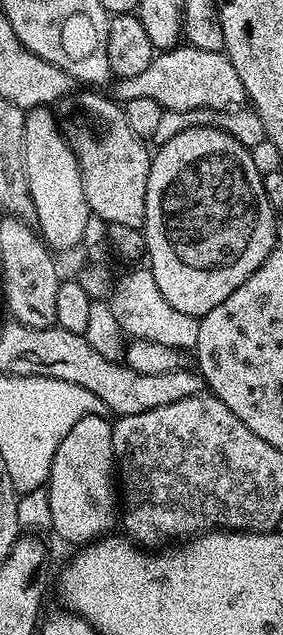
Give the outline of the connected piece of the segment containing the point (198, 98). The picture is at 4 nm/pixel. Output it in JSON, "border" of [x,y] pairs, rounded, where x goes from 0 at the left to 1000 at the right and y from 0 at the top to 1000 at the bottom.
{"border":[[[622,71],[597,80],[562,80],[505,113],[484,115],[484,121],[417,126],[413,135],[438,157],[527,153],[527,159],[555,159],[580,175],[746,173],[788,178],[841,170],[841,162],[873,156],[837,110],[788,80],[696,77],[671,71]]]}

